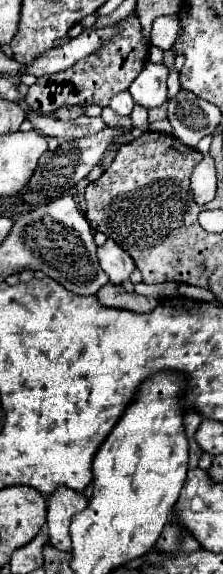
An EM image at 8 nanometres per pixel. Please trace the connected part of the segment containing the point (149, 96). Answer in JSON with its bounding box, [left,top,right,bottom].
[129,63,167,109]

